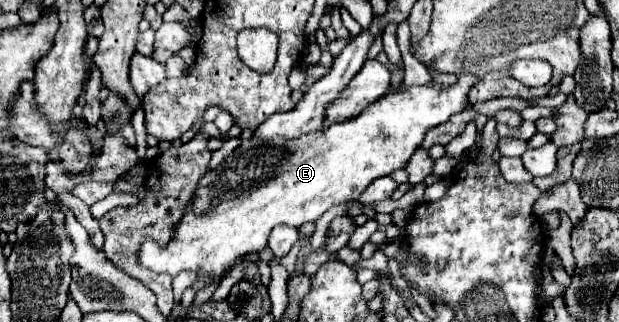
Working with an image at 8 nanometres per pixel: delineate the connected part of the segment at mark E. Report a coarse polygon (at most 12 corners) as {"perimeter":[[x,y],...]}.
{"perimeter":[[454,86],[390,88],[360,116],[238,146],[202,176],[144,268],[214,276],[358,200],[466,108]]}

